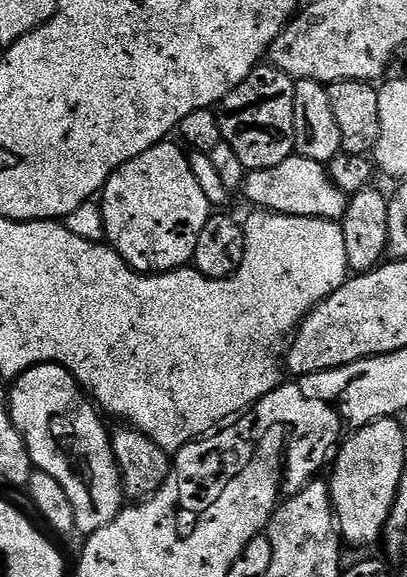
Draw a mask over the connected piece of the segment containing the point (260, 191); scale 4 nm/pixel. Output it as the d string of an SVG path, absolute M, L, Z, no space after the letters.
M297 153L281 160L277 168L250 171L243 182L241 194L255 205L252 207L263 212L328 220L342 219L349 201L349 195L341 188L337 188L337 184L331 178L330 169L324 163L309 160Z

